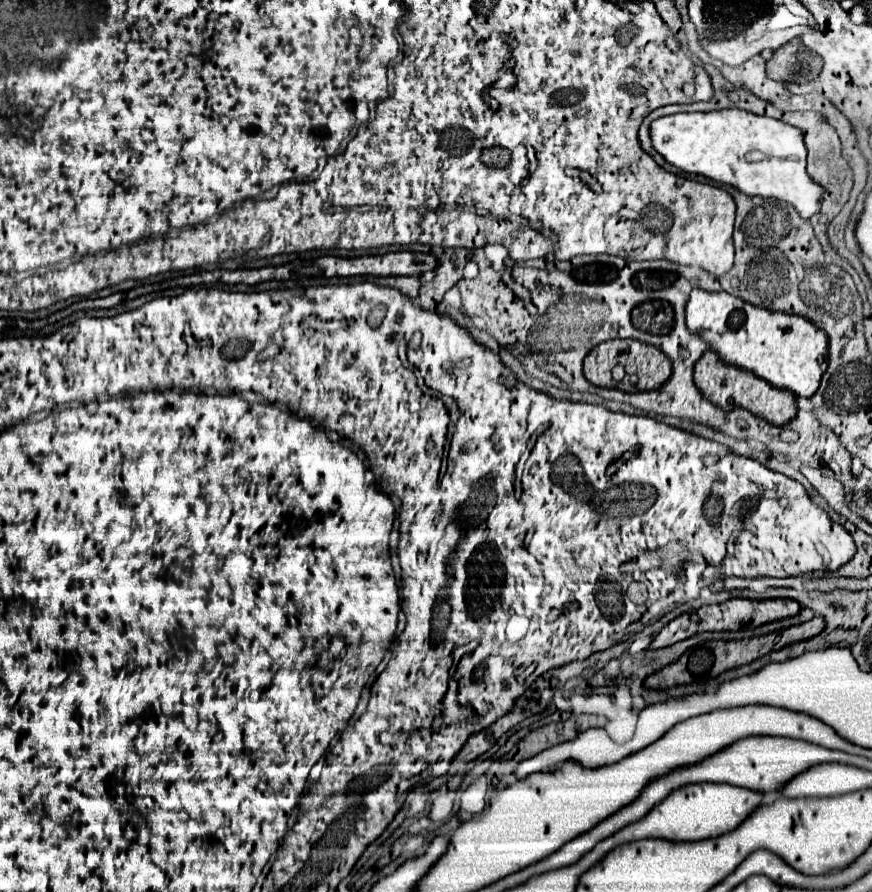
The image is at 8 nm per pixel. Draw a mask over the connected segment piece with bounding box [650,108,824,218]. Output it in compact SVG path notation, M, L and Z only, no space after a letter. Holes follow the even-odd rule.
M724 108L712 112L682 112L658 118L650 126L654 148L672 166L702 174L714 182L734 186L748 196L776 198L792 204L802 218L810 218L820 210L824 188L806 172L806 146L800 128L782 120ZM758 150L766 156L758 162L748 162L746 154Z

